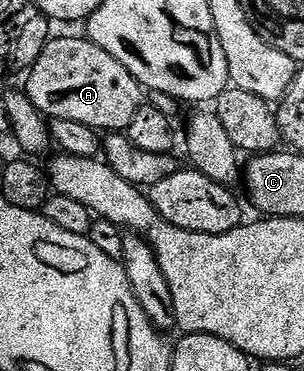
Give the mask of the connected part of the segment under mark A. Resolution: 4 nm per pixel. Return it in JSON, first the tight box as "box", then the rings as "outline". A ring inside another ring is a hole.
{"box":[25,37,144,132],"outline":[[[86,37],[59,38],[51,41],[37,56],[26,75],[25,92],[29,100],[48,120],[77,120],[100,132],[123,132],[137,116],[139,107],[144,105],[144,87],[139,81],[109,52]]]}

